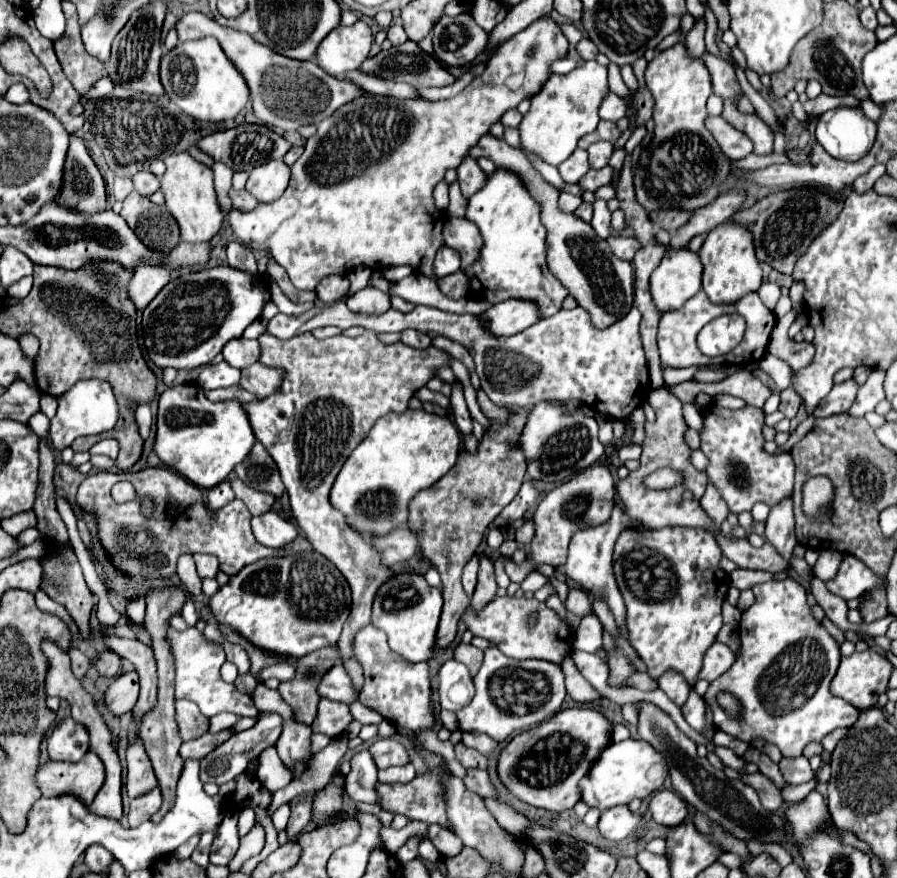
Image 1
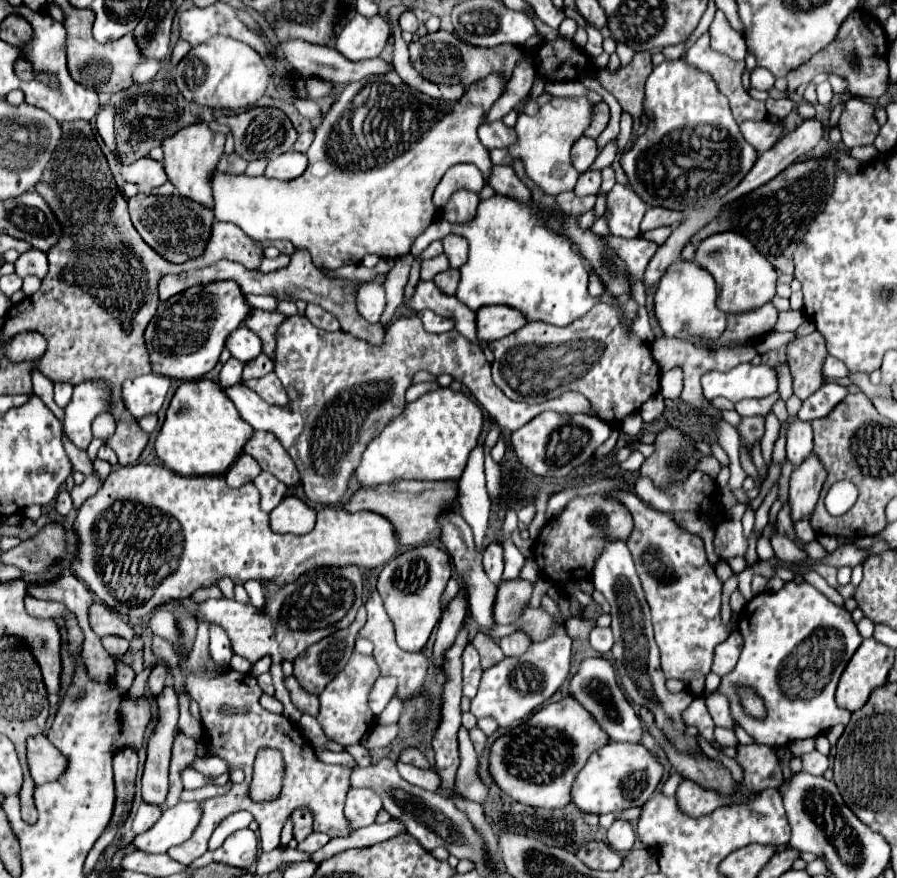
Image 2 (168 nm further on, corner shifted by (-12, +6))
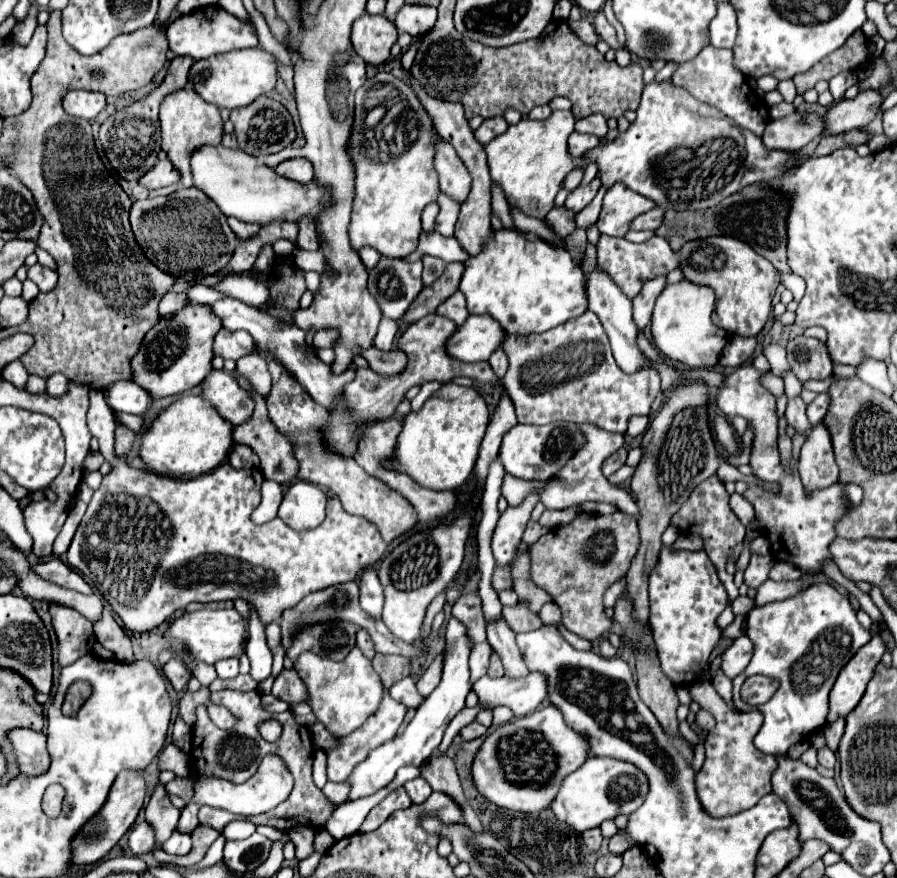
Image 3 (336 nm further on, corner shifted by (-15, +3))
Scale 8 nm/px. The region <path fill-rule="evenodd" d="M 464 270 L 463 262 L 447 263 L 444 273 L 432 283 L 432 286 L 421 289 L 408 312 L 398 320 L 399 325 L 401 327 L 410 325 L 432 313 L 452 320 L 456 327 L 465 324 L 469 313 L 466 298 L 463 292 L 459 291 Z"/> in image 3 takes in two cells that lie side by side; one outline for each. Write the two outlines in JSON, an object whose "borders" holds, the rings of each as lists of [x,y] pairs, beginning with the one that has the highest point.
{"borders":[[[[451,262],[445,266],[444,273],[436,279],[432,286],[425,286],[412,301],[412,305],[402,319],[398,320],[401,327],[421,320],[424,316],[436,312],[440,304],[459,291],[461,276],[465,270],[463,262]]],[[[456,291],[456,293],[453,293],[452,296],[448,297],[448,300],[440,304],[435,314],[452,320],[452,322],[456,324],[456,327],[465,324],[465,321],[469,317],[469,313],[463,292]]]]}

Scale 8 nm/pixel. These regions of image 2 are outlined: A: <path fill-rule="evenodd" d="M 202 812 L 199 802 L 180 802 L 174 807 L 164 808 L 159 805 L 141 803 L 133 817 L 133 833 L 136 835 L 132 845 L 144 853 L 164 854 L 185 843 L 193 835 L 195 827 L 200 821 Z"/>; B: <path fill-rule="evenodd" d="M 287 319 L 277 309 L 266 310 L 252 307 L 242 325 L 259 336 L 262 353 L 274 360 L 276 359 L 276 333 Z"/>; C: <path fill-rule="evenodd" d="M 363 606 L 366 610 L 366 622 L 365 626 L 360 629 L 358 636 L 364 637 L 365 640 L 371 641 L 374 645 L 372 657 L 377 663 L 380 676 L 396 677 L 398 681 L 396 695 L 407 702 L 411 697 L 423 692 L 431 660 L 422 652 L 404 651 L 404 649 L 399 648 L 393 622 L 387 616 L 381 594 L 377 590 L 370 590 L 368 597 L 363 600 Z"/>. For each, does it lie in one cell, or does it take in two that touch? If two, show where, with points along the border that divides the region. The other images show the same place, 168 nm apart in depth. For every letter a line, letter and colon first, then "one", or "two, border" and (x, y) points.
A: two, border (164, 808), (151, 827), (136, 836)
B: one
C: one

